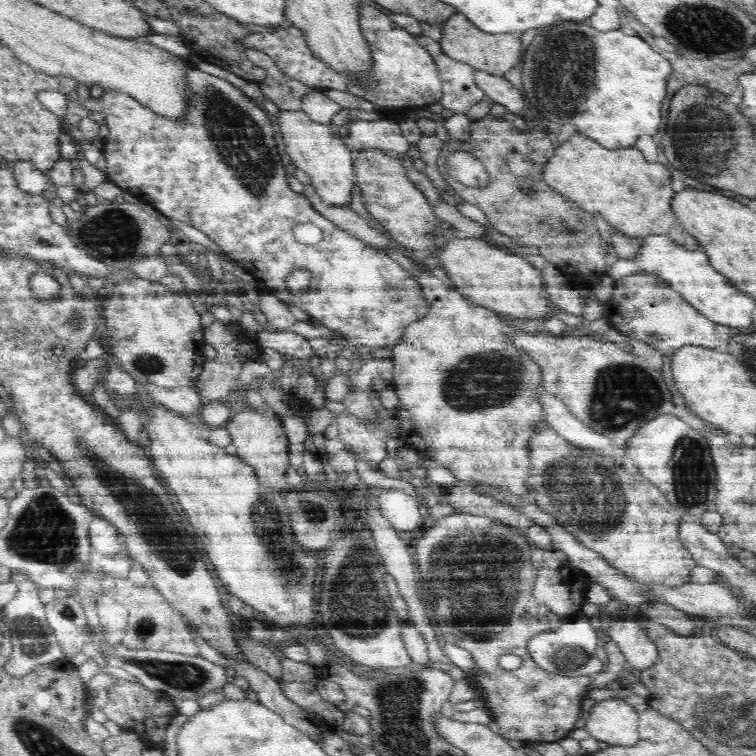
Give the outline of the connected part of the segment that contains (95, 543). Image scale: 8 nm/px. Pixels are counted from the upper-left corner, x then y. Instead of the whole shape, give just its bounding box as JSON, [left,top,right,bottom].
[88,514,127,556]

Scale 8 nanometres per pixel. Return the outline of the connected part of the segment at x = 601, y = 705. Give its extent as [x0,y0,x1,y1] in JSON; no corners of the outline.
[586,699,639,747]

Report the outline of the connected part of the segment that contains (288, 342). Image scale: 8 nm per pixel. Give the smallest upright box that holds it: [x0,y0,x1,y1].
[256,330,318,359]

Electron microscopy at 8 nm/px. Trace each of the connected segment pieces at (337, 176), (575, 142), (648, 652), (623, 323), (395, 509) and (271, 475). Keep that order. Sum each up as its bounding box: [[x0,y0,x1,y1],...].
[[276,110,356,207],[542,132,700,248],[609,617,659,670],[605,273,717,355],[377,489,423,532],[224,410,289,492]]

